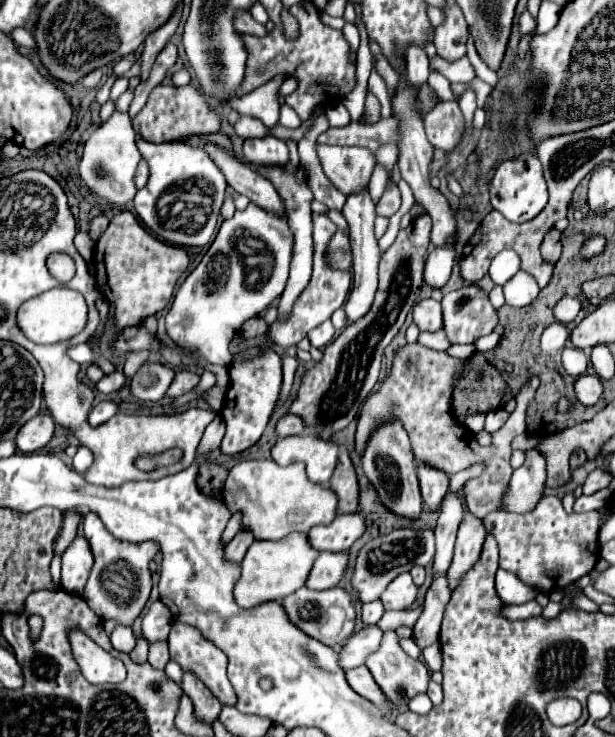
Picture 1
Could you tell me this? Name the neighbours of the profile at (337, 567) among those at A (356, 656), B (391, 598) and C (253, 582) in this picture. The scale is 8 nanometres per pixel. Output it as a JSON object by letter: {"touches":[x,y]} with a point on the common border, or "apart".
{"A":"apart","B":"apart","C":{"touches":[310,569]}}

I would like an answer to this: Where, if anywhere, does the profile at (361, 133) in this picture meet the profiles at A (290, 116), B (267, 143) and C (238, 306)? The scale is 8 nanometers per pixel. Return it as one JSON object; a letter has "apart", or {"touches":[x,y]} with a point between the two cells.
{"A":"apart","B":"apart","C":"apart"}

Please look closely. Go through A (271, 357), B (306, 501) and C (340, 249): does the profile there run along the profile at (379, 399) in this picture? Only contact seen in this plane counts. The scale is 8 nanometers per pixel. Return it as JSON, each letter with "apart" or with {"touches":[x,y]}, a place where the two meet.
{"A":"apart","B":"apart","C":"apart"}

